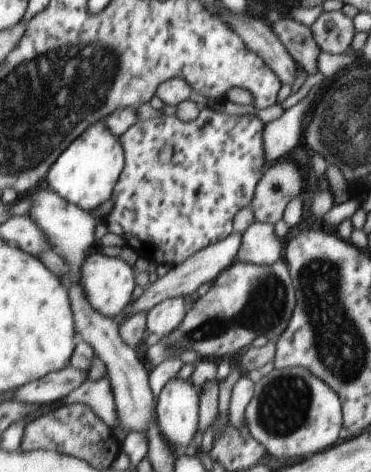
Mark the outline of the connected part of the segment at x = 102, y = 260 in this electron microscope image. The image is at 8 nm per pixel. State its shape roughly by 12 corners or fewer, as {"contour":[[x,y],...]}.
{"contour":[[90,252],[81,286],[103,316],[136,298],[135,272],[119,257]]}

